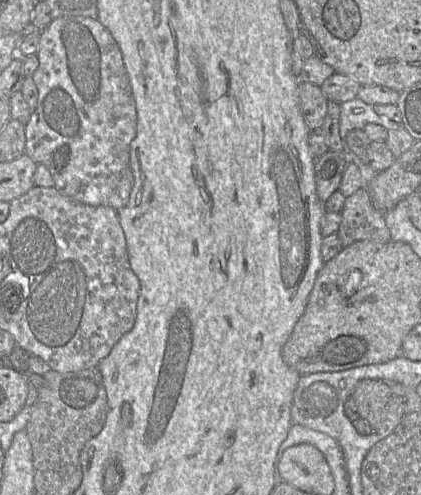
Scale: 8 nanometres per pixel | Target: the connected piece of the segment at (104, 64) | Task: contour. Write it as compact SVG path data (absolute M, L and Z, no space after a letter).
M64 16L53 19L41 33L37 57L39 66L32 78L38 89L38 102L36 109L31 113L28 123L25 125L24 154L29 156L36 164L44 165L53 178L54 187L70 199L91 206L109 206L116 211L125 207L133 187L133 174L130 168L130 145L136 136L137 111L130 80L117 42L97 18Z

